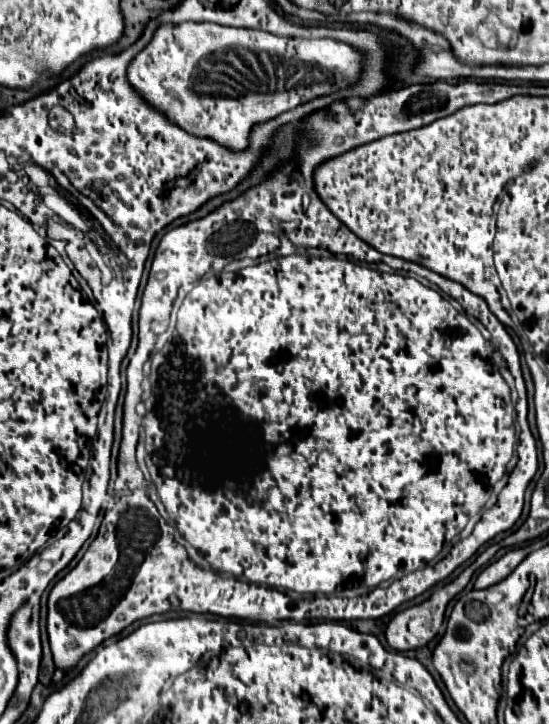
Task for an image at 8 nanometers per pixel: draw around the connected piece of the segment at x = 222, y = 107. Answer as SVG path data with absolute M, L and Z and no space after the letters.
M184 22L164 24L156 30L152 42L132 60L128 80L144 100L166 112L166 116L186 132L242 150L248 146L248 132L256 122L270 120L300 102L350 86L358 76L358 62L358 50L328 38L282 38L250 28L230 28L212 22Z

